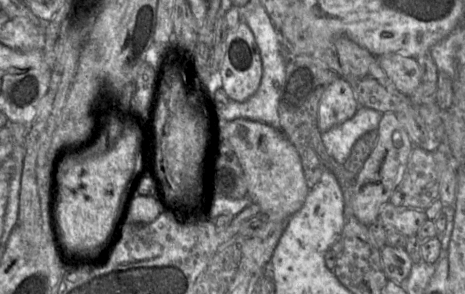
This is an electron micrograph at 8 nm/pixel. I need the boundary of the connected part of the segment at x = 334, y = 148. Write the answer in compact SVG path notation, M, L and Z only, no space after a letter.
M359 106L351 119L322 132L321 139L327 153L343 165L355 142L367 132L378 128L381 115L374 109Z

